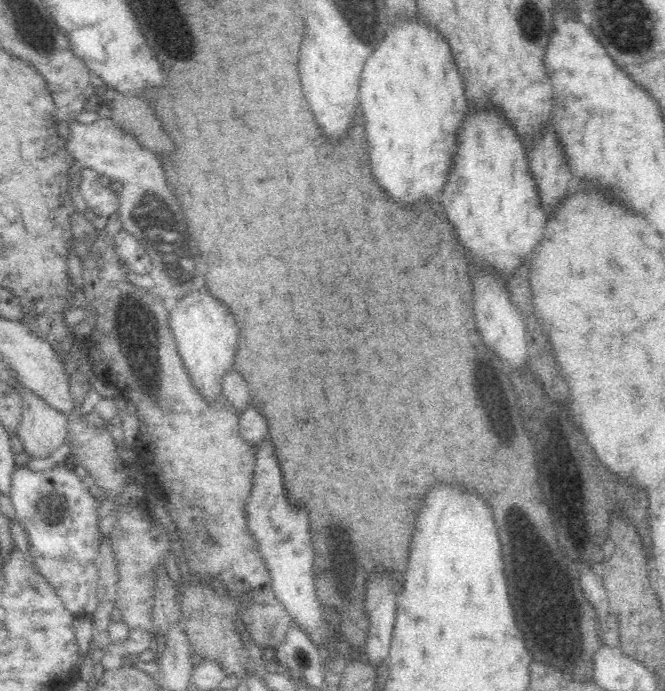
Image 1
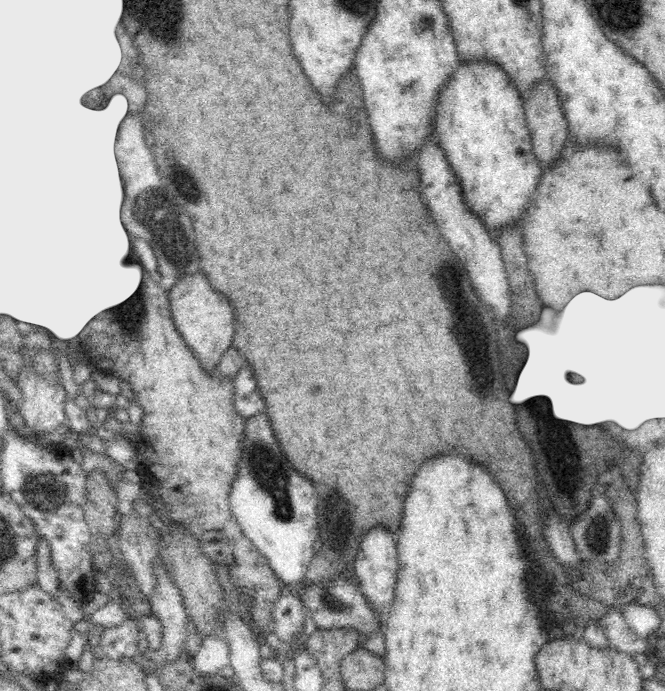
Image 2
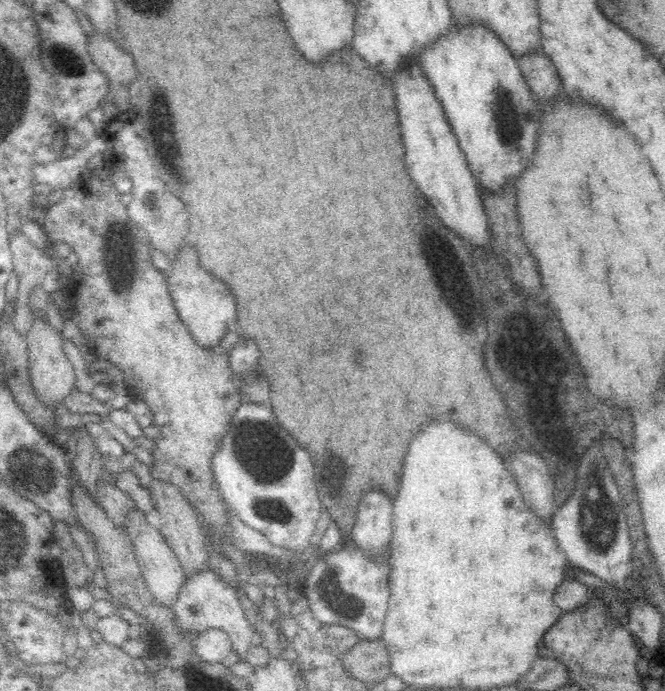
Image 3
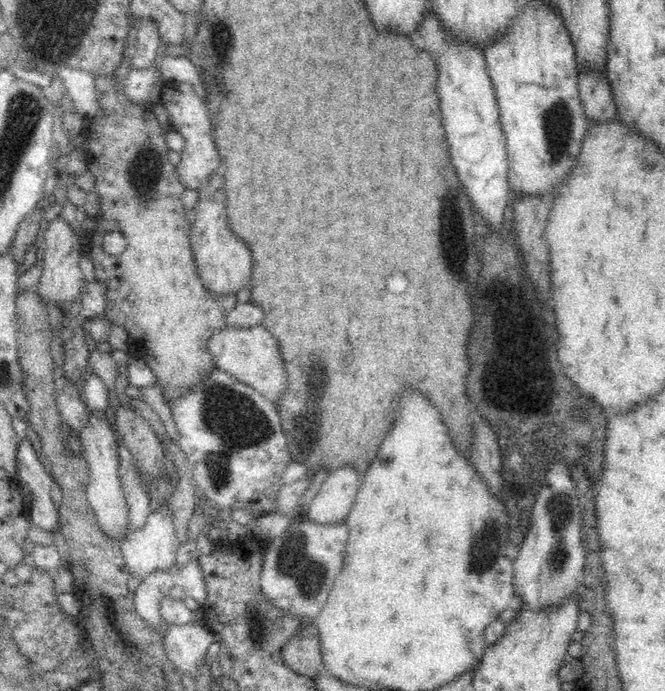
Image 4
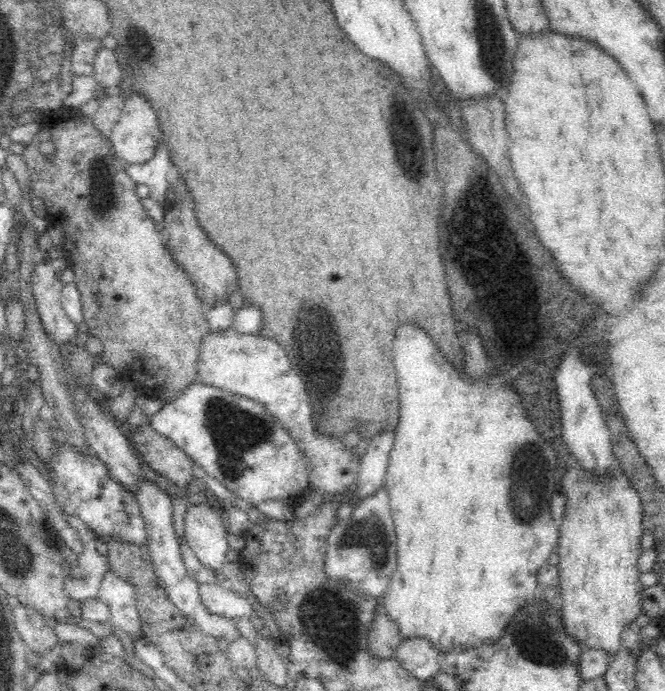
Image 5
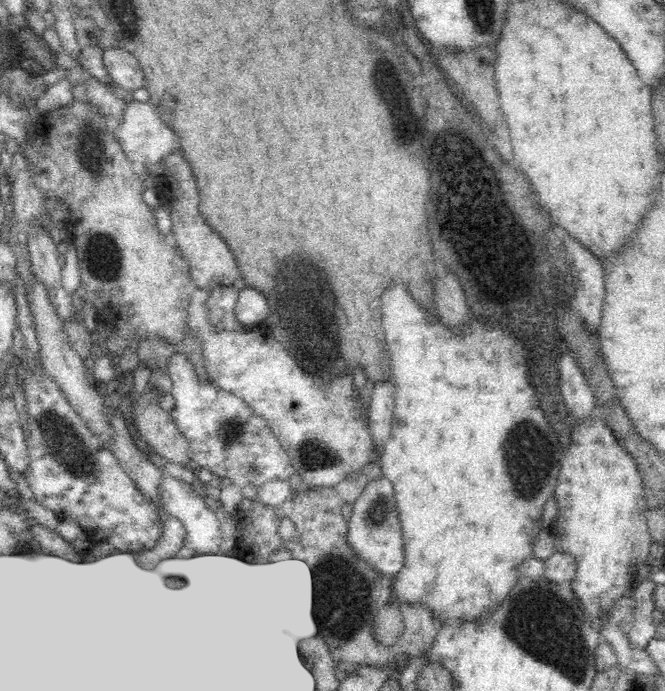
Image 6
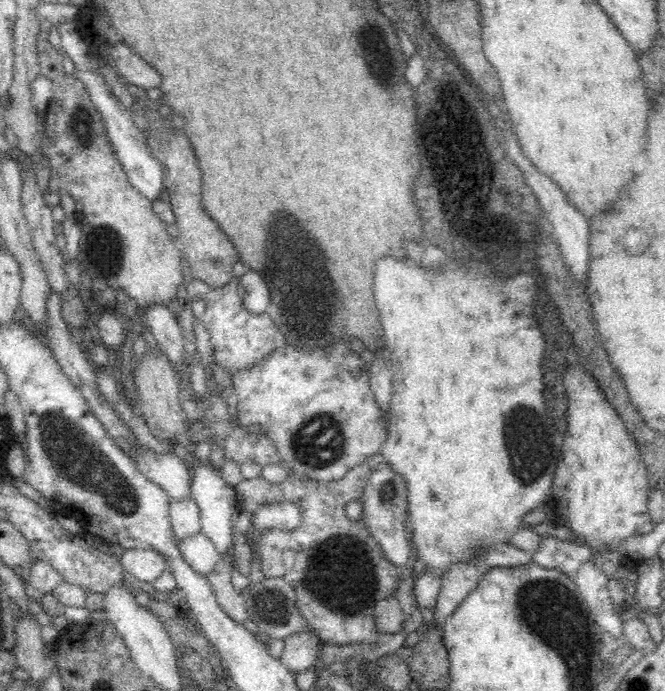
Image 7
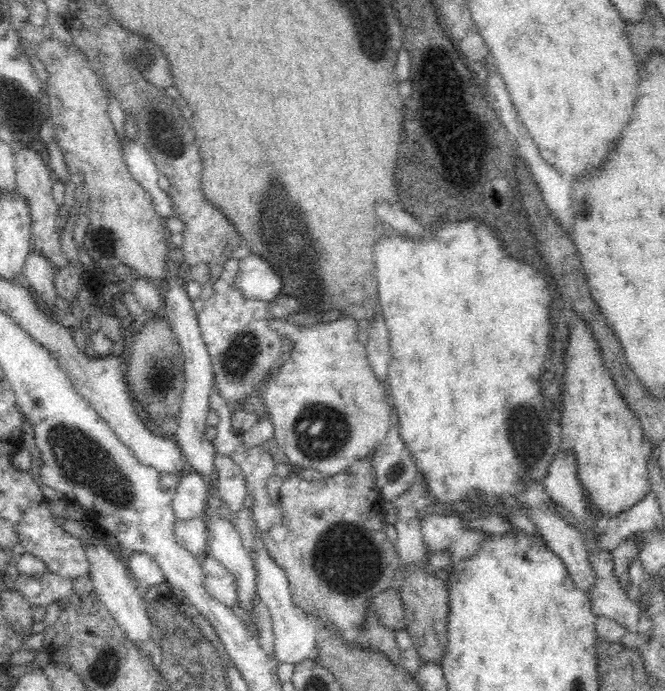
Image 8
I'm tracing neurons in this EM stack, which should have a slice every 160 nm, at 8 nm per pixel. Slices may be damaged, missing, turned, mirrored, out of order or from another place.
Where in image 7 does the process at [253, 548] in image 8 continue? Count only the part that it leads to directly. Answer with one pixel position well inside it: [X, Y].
[300, 652]

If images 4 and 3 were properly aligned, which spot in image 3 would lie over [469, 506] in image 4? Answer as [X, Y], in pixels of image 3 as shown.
[503, 469]

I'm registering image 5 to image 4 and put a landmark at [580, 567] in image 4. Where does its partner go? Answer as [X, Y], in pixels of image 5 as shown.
[625, 503]

